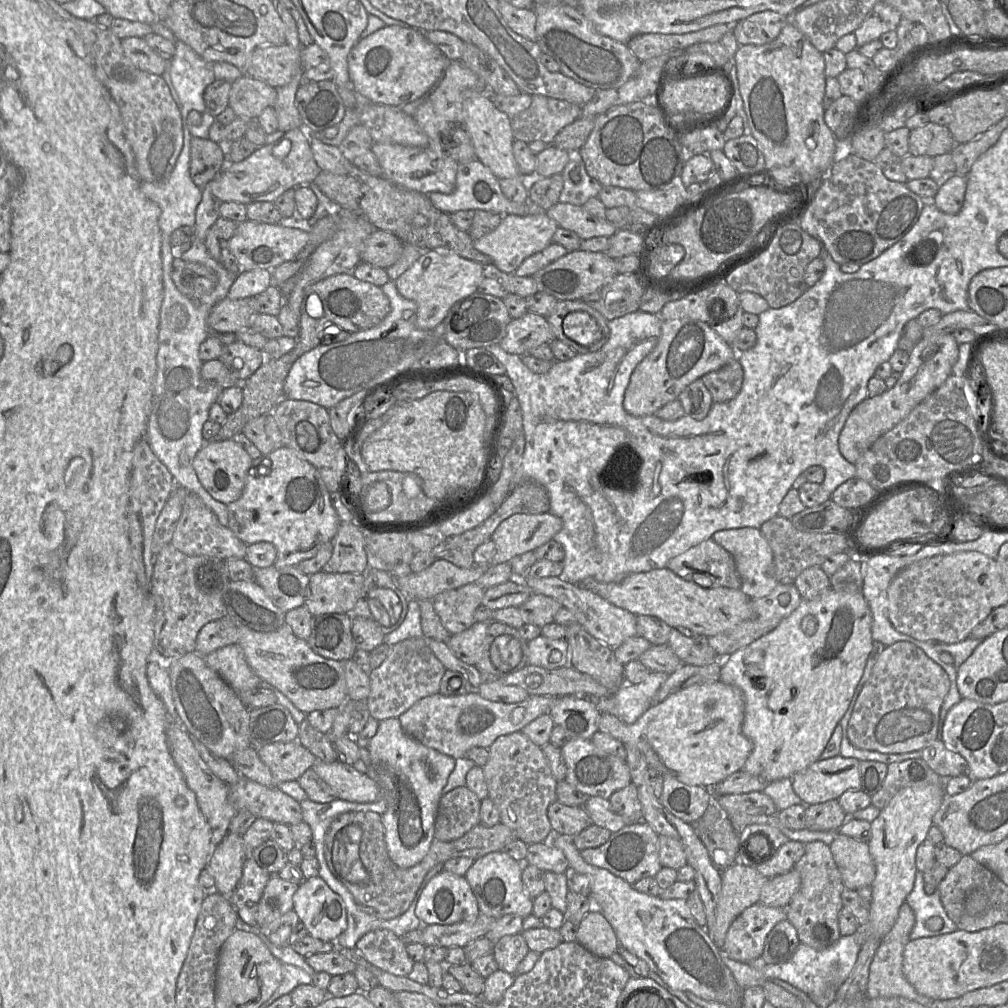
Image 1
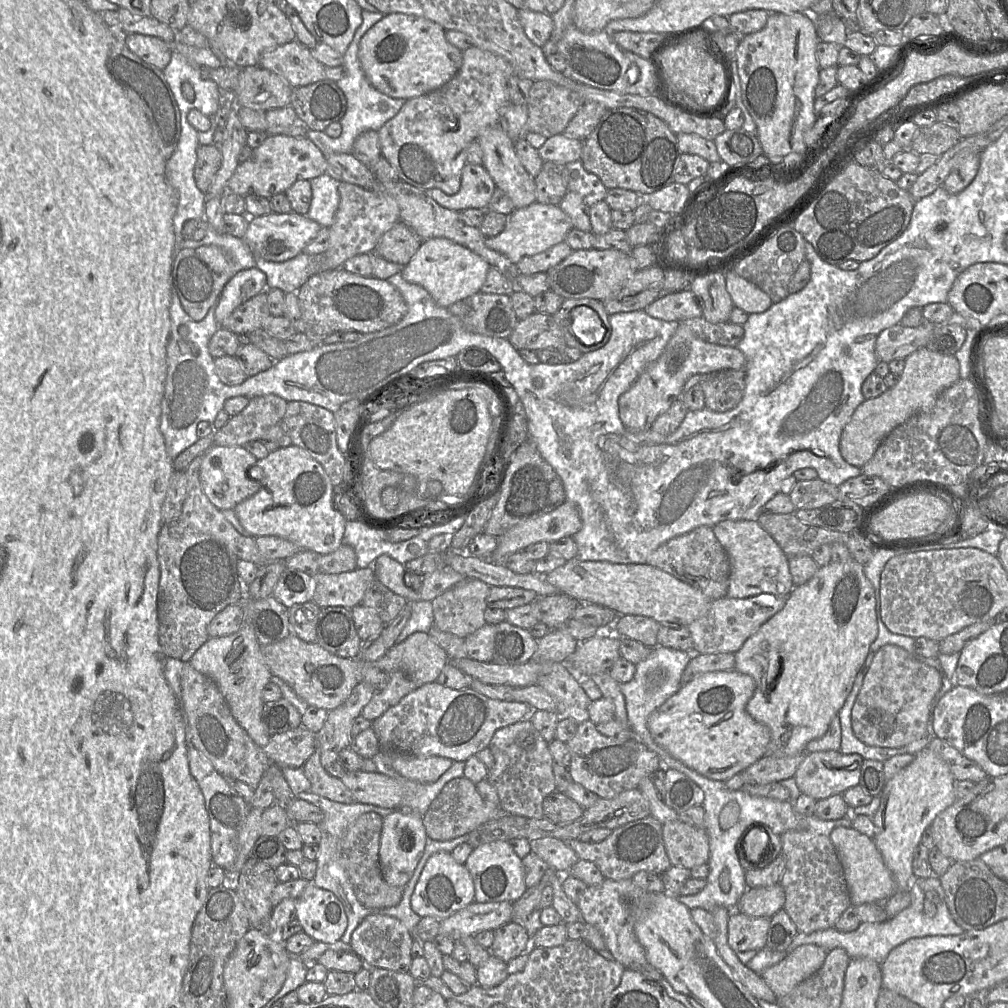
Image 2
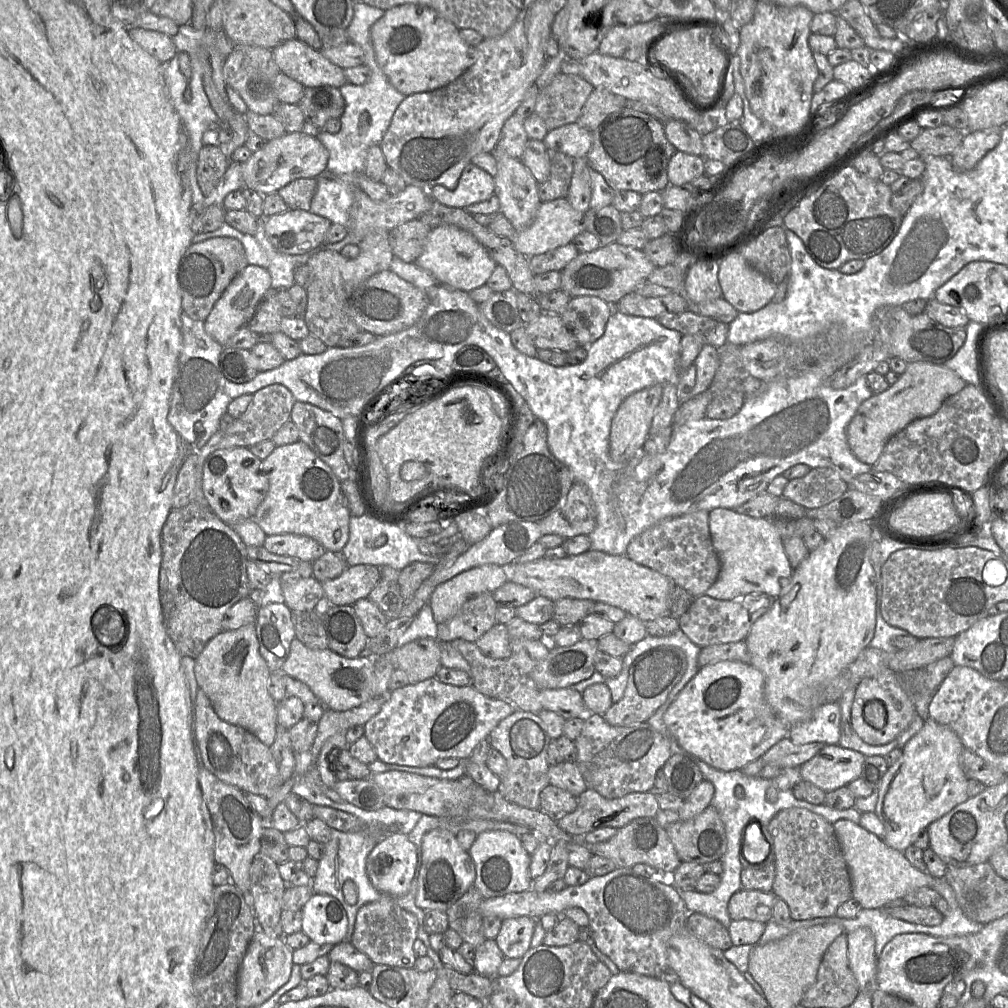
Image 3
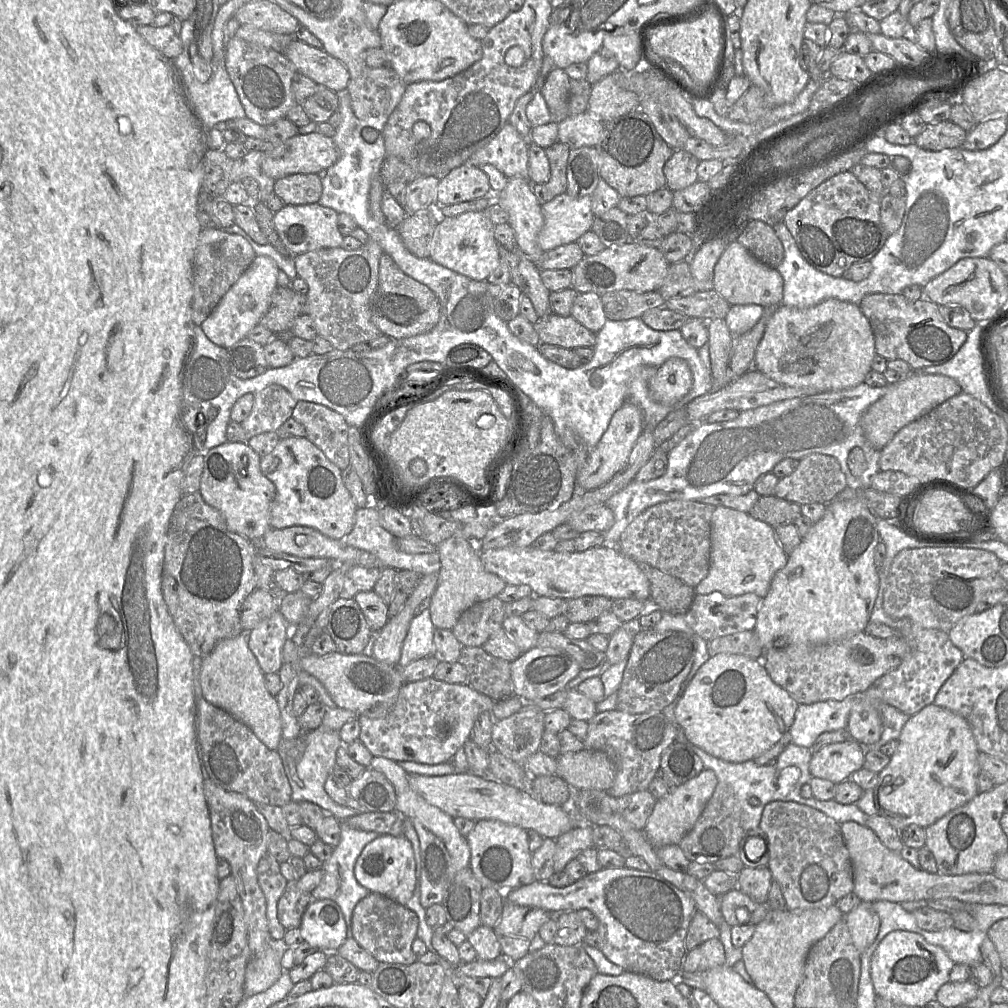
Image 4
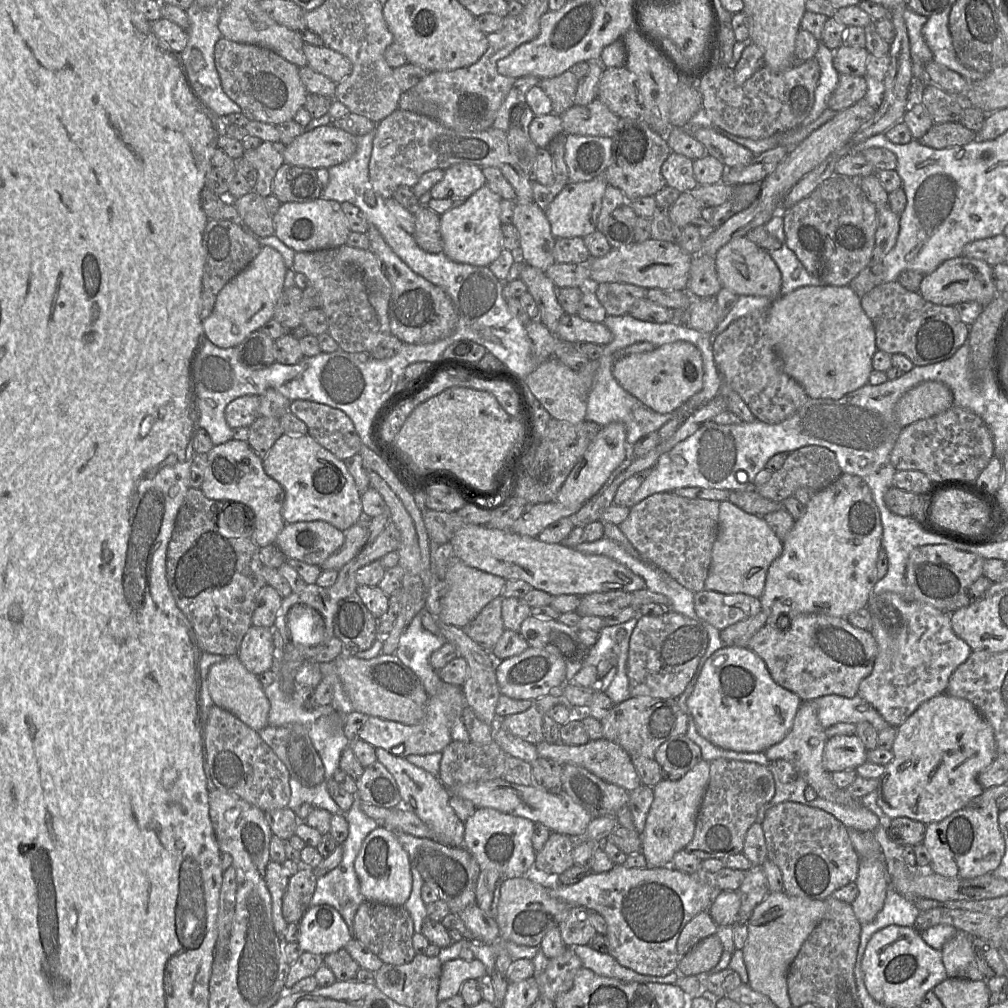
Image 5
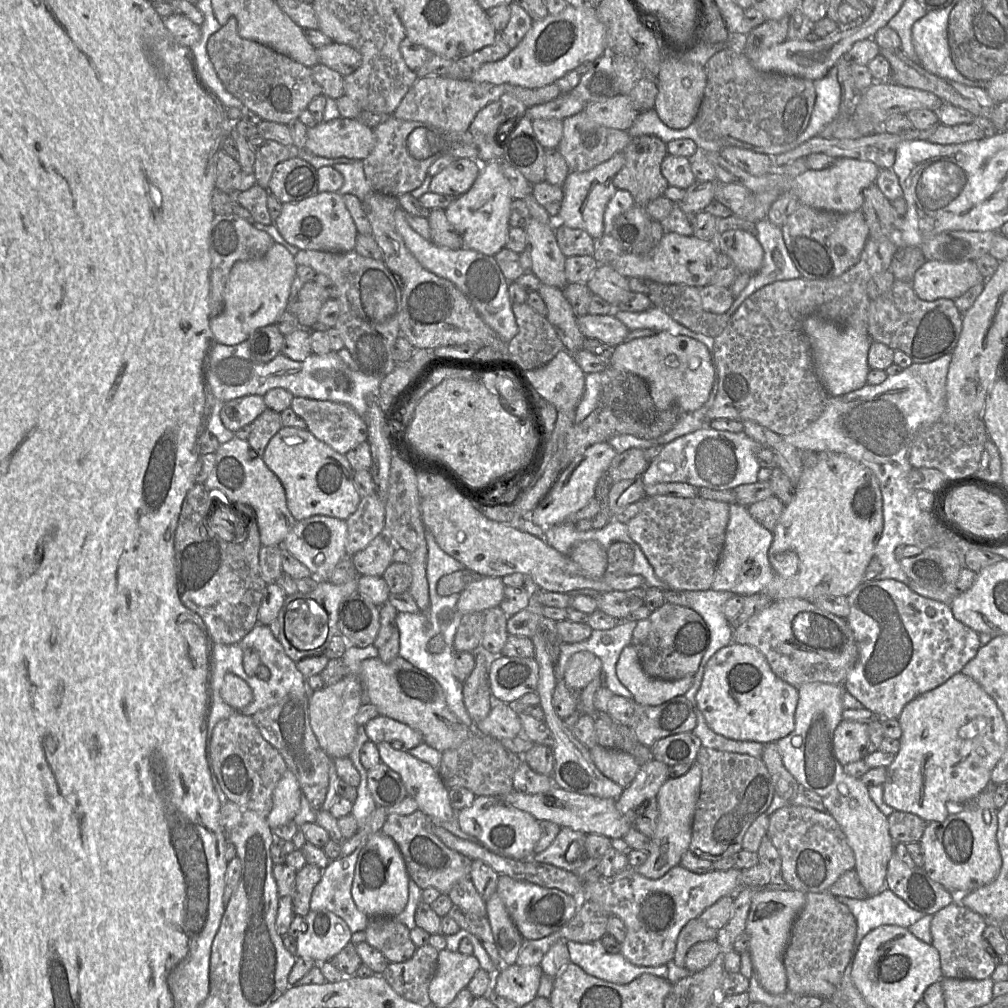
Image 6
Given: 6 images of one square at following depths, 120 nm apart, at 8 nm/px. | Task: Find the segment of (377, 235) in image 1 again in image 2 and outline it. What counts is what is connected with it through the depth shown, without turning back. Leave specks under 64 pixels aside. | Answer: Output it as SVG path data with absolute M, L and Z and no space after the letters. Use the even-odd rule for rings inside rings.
M399 221L383 234L374 252L389 262L404 266L419 250L422 242L410 227Z

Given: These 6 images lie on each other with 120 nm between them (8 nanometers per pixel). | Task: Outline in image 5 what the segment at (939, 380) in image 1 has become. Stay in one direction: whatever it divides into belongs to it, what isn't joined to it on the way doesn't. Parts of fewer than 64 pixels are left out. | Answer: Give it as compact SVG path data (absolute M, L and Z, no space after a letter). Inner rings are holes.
M927 381L907 391L896 403L894 412L903 429L953 407L953 393L944 383Z

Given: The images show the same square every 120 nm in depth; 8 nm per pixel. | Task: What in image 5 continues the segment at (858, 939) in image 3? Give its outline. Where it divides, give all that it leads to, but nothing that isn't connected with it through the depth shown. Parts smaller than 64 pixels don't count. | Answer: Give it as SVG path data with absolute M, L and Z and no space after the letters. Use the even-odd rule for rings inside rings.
M883 858L865 859L859 862L856 879L858 895L851 904L861 925L871 923L884 905L889 890L889 876Z

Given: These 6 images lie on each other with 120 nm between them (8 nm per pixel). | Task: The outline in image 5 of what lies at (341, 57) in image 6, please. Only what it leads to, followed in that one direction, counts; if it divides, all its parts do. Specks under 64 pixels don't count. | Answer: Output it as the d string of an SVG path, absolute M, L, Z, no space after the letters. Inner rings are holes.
M304 43L307 66L338 84L352 72L352 64L342 54L326 47Z

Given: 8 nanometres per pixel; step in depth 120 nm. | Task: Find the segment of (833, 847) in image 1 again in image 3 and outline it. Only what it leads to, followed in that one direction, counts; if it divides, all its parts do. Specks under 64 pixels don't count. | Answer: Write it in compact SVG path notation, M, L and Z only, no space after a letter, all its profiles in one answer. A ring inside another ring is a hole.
M841 819L833 823L833 827L850 873L852 898L859 902L862 909L884 908L889 902L903 899L909 892L917 888L931 887L933 880L939 879L931 876L927 871L922 872L913 867L904 853L889 847L883 839L867 831L859 824Z

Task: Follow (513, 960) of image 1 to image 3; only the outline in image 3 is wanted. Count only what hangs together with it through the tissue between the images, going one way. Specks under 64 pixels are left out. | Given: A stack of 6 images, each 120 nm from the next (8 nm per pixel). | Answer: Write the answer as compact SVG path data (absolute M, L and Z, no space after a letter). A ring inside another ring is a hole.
M528 916L502 920L495 941L505 958L520 958L531 948L536 920Z

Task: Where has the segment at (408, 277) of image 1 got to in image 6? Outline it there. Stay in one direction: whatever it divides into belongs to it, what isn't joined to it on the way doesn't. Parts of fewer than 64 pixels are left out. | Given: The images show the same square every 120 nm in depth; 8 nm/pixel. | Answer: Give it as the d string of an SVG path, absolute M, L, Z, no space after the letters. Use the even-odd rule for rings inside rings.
M502 159L481 164L472 187L457 197L445 210L448 221L463 240L463 248L494 256L505 247L513 199L512 186L502 172Z

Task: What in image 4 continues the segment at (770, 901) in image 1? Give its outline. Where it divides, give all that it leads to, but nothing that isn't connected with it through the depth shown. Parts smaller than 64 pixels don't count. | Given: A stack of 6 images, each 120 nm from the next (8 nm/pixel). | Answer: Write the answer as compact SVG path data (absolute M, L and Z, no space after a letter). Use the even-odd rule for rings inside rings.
M735 888L720 897L720 910L731 927L745 924L757 925L771 910L768 901L757 903L740 889Z

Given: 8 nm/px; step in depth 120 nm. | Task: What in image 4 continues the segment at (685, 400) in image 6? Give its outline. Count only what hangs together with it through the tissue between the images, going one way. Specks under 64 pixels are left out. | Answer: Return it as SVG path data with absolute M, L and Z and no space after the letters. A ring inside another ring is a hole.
M670 358L657 368L649 381L650 397L663 405L673 405L692 388L693 377L688 363L681 358Z

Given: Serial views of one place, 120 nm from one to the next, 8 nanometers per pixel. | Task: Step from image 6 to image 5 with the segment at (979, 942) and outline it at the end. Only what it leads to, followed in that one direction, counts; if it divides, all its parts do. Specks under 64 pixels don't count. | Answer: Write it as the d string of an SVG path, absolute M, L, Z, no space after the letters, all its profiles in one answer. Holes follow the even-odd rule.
M958 931L941 949L942 962L948 978L985 980L985 976L976 962L973 948L974 938L978 937L972 937L963 931Z

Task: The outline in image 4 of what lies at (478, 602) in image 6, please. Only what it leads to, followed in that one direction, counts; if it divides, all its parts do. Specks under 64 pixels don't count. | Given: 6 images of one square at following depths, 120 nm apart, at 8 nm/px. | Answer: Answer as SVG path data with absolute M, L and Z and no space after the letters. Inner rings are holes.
M453 535L436 547L440 555L441 568L438 572L437 587L427 606L435 628L452 630L466 609L497 596L507 584L499 576L485 569L479 556L479 549L473 541L460 535Z

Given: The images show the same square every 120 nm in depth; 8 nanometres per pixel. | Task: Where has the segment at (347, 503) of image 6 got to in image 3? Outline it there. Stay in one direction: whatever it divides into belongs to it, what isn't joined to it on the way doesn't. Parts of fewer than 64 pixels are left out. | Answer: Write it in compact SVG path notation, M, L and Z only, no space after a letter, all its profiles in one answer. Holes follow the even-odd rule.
M304 442L276 446L260 464L269 482L269 490L256 509L252 520L268 535L297 534L317 541L326 551L341 553L349 538L350 511L341 492L341 482L331 468Z

